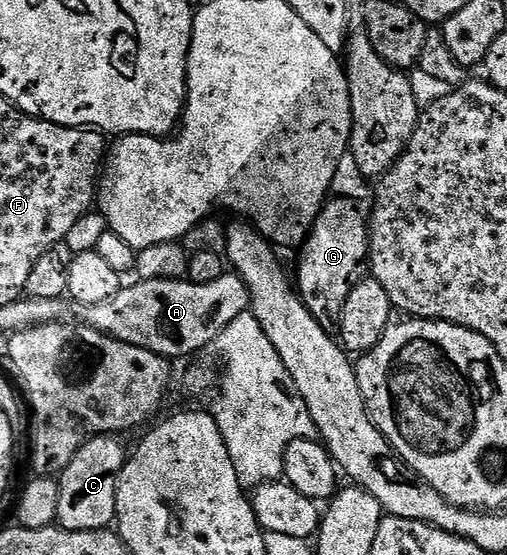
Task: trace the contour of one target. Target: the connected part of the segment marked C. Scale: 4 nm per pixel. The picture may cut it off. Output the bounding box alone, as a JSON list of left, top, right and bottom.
[56,435,129,531]

